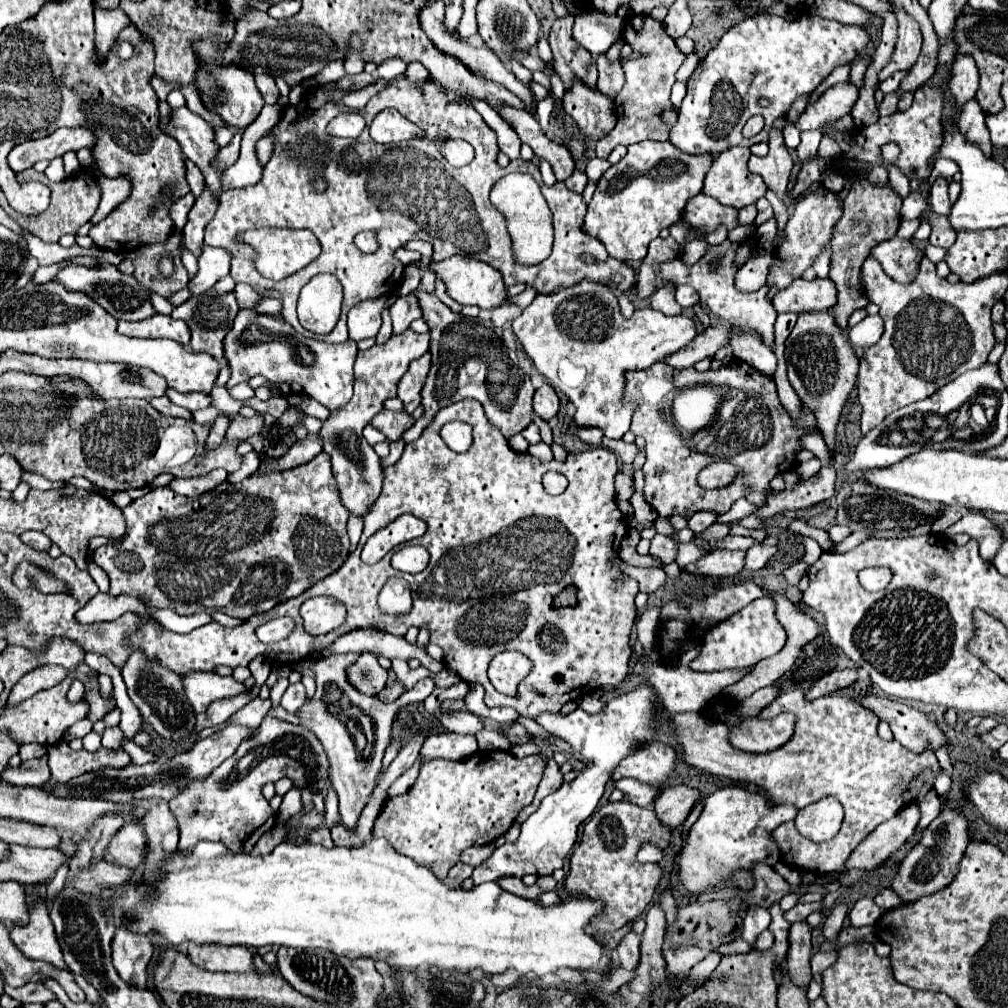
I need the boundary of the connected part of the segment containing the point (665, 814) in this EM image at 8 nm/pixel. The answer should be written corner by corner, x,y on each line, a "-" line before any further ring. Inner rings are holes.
685,785
665,787
655,799
655,813
663,825
669,825
671,829
679,829
697,799
699,799
699,791
691,787

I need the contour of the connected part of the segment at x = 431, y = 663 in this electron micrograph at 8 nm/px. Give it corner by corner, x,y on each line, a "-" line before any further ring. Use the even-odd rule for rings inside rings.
379,629
351,631
339,637
329,649
323,651
323,655
319,658
325,659
330,655
343,653
373,653
373,655
383,655
387,659
403,659
403,661
417,657
423,663
423,667
427,667
429,671
443,669
443,665
437,665
437,661
425,653
425,647
419,649
417,645
409,645
405,639
399,639

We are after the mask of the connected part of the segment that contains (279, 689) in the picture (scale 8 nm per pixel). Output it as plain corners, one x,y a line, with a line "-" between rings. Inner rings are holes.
281,679
281,681
271,689
271,703
273,703
273,707
279,707
281,697
283,697
283,693
285,693
287,687
289,687
289,681
287,681
287,679

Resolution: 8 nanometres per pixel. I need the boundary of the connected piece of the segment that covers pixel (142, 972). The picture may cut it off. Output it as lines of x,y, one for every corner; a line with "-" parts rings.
125,925
117,927
117,933
113,937
113,967
121,975
121,979
135,983
137,987
147,985
147,965
153,957
153,933
129,933
129,929
123,929

